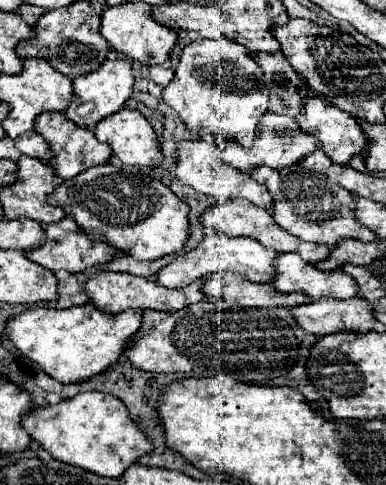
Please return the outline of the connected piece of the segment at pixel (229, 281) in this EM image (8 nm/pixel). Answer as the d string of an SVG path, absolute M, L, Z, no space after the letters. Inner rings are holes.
M217 272L209 276L203 284L203 294L211 298L221 298L227 304L241 304L241 306L255 306L255 308L265 308L265 306L299 306L311 302L311 298L305 294L283 294L275 290L269 284L255 284L245 280L243 276L235 272Z

